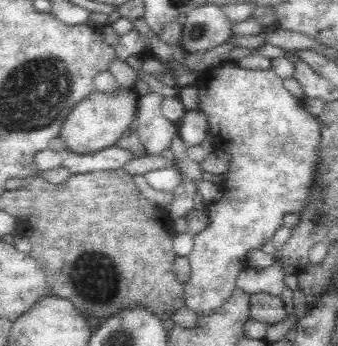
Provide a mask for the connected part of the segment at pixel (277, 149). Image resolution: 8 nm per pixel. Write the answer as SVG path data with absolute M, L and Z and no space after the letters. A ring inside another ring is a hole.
M228 61L201 73L195 84L199 99L197 109L209 122L210 141L216 151L228 155L221 199L206 207L207 226L193 234L194 244L187 255L191 275L184 283L185 305L198 316L206 316L217 311L230 298L240 271L249 266L249 251L261 250L265 241L271 241L273 233L283 225L284 215L299 214L310 205L312 191L309 185L315 183L315 169L321 163L317 150L321 145L321 130L319 118L307 112L303 100L296 99L272 70L244 69Z

